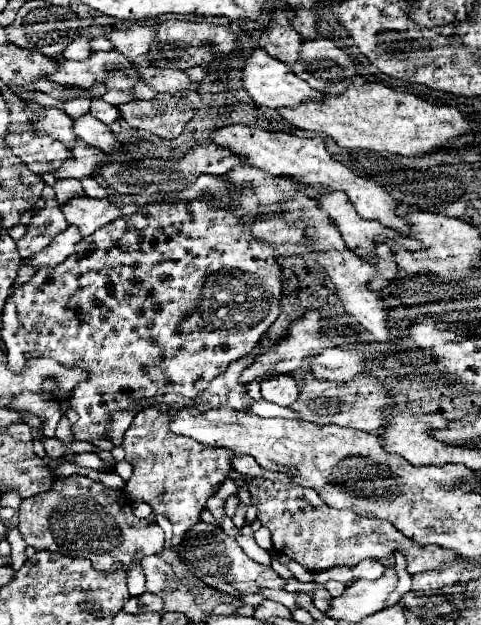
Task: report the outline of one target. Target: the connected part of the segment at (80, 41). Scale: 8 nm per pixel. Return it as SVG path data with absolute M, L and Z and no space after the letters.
M79 36L71 42L71 46L67 46L67 50L63 50L63 58L67 60L87 60L91 58L93 50L91 50L91 40Z

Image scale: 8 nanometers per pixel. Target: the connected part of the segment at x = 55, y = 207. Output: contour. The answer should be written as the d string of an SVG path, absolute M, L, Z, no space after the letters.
M47 200L45 208L31 218L27 224L27 234L17 240L17 250L21 258L31 258L39 250L43 250L57 234L67 230L69 222L65 220L61 206L57 200Z

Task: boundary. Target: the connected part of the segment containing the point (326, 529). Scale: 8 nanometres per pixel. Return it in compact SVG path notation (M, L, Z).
M255 478L255 488L251 488L251 498L253 504L257 504L257 518L261 520L261 524L265 528L271 530L271 538L273 538L273 548L285 556L289 556L291 560L299 562L303 568L307 568L309 572L321 572L321 570L329 570L335 566L347 566L353 568L357 566L361 560L365 558L391 558L395 550L403 552L403 556L407 558L407 572L409 574L417 574L417 572L425 572L425 570L433 570L439 568L443 562L449 562L455 558L453 550L441 548L441 546L421 546L405 536L401 536L393 524L385 522L385 520L377 520L377 518L367 518L367 516L359 516L353 514L351 510L335 510L335 508L325 508L325 514L317 514L317 516L325 516L327 520L317 520L313 518L313 490L311 488L303 488L297 484L281 484L281 482L269 482L263 478Z

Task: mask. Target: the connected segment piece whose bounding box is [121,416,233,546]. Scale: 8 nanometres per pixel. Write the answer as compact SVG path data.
M135 416L133 424L123 436L125 460L133 466L133 476L125 484L125 494L131 502L143 500L153 506L155 514L163 514L173 524L171 544L177 546L179 538L201 518L207 500L215 494L217 486L233 474L233 452L221 448L203 448L187 436L167 434L167 430L155 430L153 416Z

